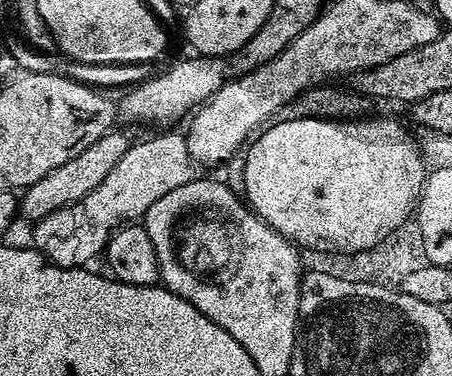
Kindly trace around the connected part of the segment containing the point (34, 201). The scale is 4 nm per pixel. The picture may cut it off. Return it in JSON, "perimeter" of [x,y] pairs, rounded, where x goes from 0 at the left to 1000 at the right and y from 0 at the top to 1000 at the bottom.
{"perimeter":[[[246,343],[230,364],[221,364],[221,375],[195,386],[195,396],[186,396],[186,407],[159,418],[159,428],[142,428],[142,439],[133,439],[133,449],[115,449],[115,460],[106,460],[106,471],[55,500],[44,519],[46,580],[66,582],[64,588],[95,582],[124,556],[142,556],[150,545],[177,535],[195,513],[204,513],[204,503],[212,503],[212,492],[221,492],[221,481],[230,481],[230,471],[239,471],[239,460],[248,460],[248,449],[257,449],[265,418],[274,418],[274,407],[288,394],[290,362],[283,364],[274,351],[261,346]]]}

